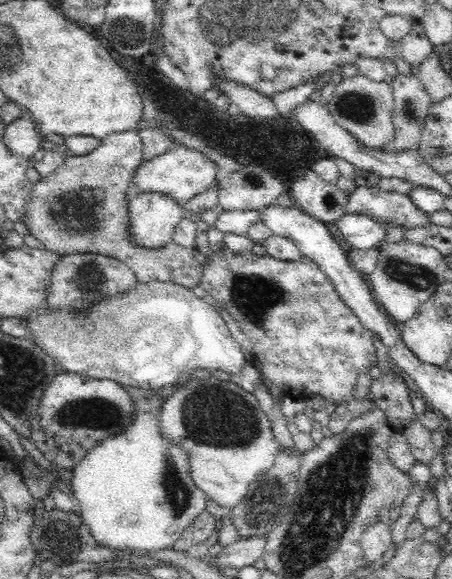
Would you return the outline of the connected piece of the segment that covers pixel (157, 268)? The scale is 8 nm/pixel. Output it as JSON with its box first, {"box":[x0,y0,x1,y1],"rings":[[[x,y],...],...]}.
{"box":[24,129,202,289],"rings":[[[135,129],[122,131],[104,137],[101,145],[89,155],[72,156],[52,175],[42,178],[33,185],[32,196],[26,205],[24,223],[31,235],[44,247],[57,254],[96,253],[119,259],[135,274],[137,284],[146,285],[152,281],[182,285],[186,289],[201,286],[202,261],[195,249],[189,250],[174,242],[168,242],[163,248],[141,248],[131,239],[130,220],[126,203],[126,191],[136,169],[143,163],[142,138]]]}

